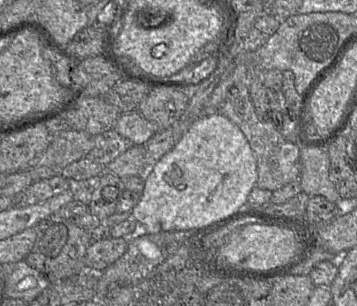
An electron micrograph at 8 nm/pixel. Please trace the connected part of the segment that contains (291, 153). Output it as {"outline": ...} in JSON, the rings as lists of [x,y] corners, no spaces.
{"outline":[[[234,84],[227,92],[218,112],[229,118],[242,130],[254,151],[258,169],[257,187],[273,192],[299,179],[301,145],[297,141],[294,143],[286,140],[279,129],[258,116],[246,84]]]}

